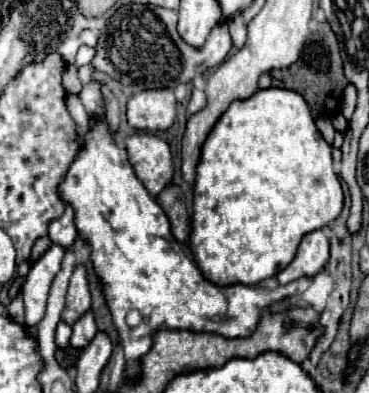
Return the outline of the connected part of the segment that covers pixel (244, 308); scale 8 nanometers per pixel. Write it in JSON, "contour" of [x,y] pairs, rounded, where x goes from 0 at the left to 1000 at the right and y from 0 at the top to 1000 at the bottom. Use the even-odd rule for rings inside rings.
{"contour":[[[274,300],[236,346],[214,351],[214,366],[220,382],[160,473],[160,499],[198,524],[209,590],[247,621],[247,667],[279,712],[279,743],[290,743],[290,774],[301,774],[306,819],[339,891],[344,926],[333,957],[344,957],[355,926],[366,926],[366,957],[377,957],[377,906],[409,885],[409,845],[431,835],[669,860],[696,835],[707,789],[783,753],[821,748],[848,718],[848,707],[821,707],[745,733],[664,723],[599,733],[561,718],[491,621],[463,601],[442,529],[366,448],[344,412],[344,387],[317,372],[290,310]],[[350,789],[377,789],[388,804],[371,835],[350,835],[339,819]],[[577,809],[593,809],[593,819]]]}

